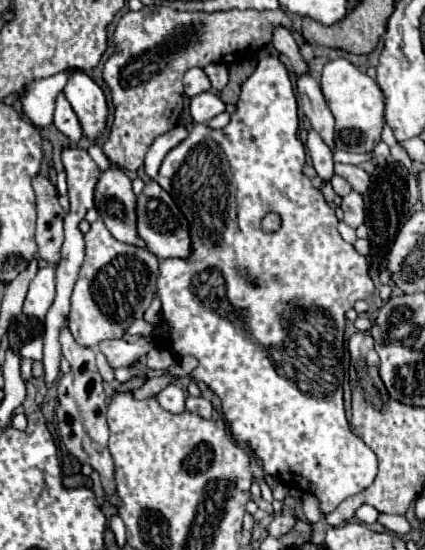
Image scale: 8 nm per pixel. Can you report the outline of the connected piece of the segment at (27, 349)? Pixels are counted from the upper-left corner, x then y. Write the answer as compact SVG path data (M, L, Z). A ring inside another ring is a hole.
M34 339L34 341L26 343L26 345L22 345L20 357L22 357L22 359L24 359L24 357L36 357L36 359L40 361L40 359L42 359L42 339Z

